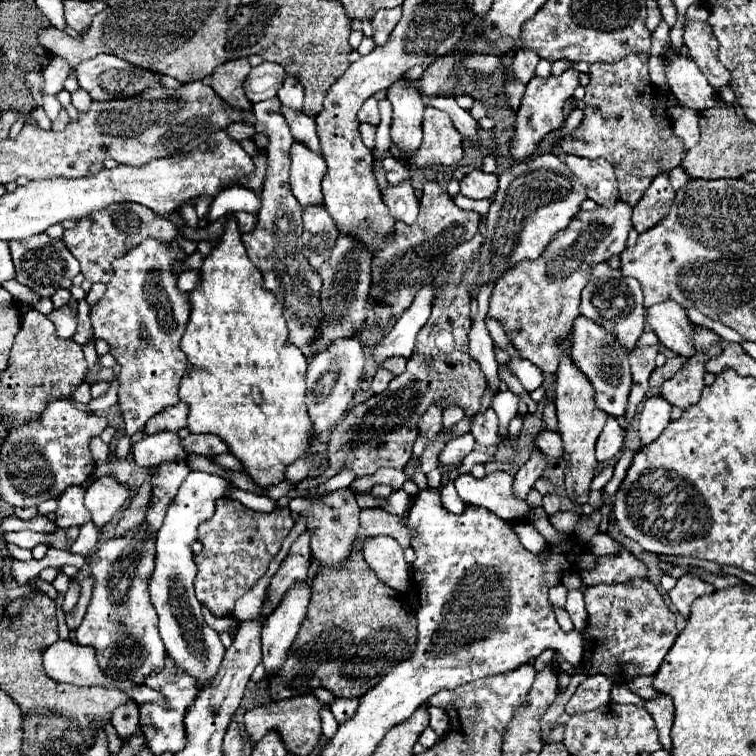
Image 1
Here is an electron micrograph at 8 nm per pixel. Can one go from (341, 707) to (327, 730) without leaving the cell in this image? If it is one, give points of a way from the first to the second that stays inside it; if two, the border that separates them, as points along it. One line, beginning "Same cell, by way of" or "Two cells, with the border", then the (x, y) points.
Two cells, with the border (328, 705), (328, 708), (330, 708), (330, 712), (332, 712), (334, 718), (336, 718), (339, 725)

